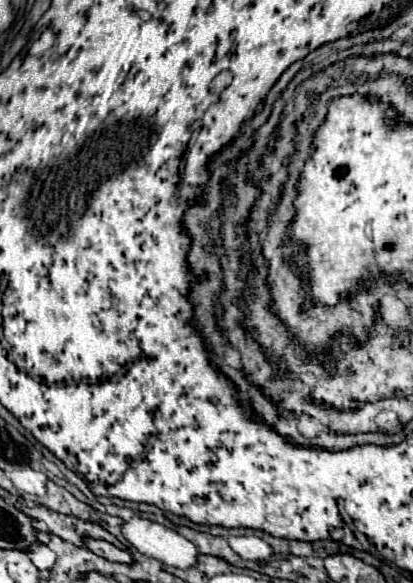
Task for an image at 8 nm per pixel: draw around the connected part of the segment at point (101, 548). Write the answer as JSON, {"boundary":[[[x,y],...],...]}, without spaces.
{"boundary":[[[93,539],[93,543],[85,543],[95,555],[99,557],[105,557],[109,561],[115,561],[115,563],[125,563],[125,565],[133,565],[133,557],[129,551],[123,551],[123,549],[117,549],[113,547],[111,543],[101,543],[97,539]]]}

